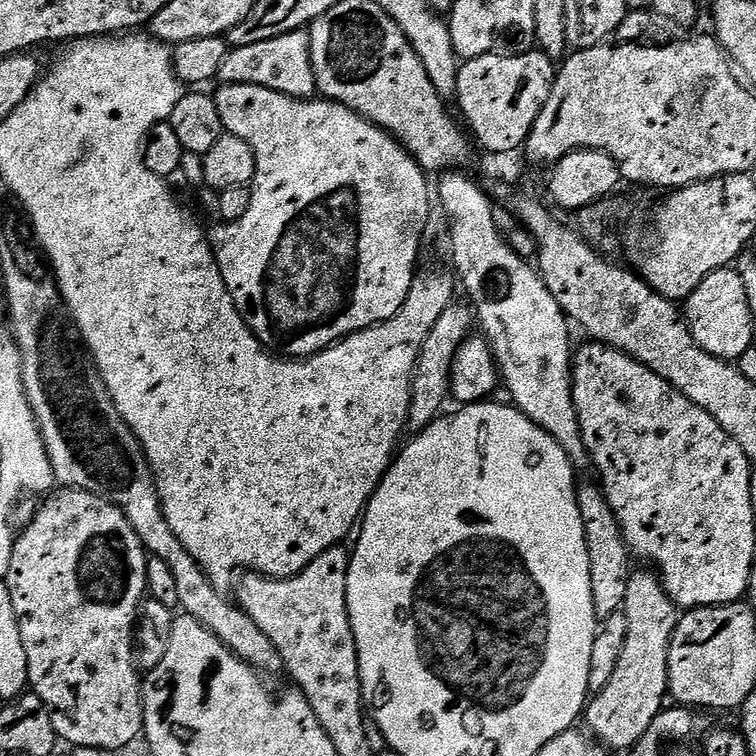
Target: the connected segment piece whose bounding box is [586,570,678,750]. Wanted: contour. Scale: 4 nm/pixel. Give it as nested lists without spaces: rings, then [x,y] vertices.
[[[639,570],[628,577],[622,611],[628,623],[622,658],[618,658],[618,667],[610,682],[606,682],[606,687],[595,693],[586,704],[587,731],[608,750],[633,748],[644,737],[646,730],[650,730],[650,722],[654,722],[654,718],[664,711],[664,696],[666,700],[669,695],[668,655],[678,619],[677,606],[668,597],[659,575]]]

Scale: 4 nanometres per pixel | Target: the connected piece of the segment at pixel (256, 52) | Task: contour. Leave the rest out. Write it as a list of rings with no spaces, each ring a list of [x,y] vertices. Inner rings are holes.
[[[301,30],[258,42],[254,46],[232,48],[220,67],[219,79],[224,82],[257,84],[270,90],[278,90],[295,100],[310,100],[317,95],[316,79],[312,69],[310,38],[308,32]]]

